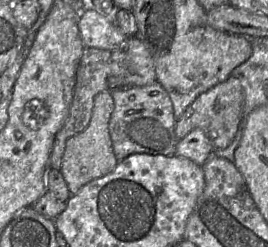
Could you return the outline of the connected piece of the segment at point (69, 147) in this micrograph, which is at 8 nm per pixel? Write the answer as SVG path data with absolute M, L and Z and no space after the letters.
M110 91L100 92L94 98L92 117L88 126L82 132L70 137L66 143L60 170L72 195L76 195L89 182L112 172L118 163L109 134L109 120L113 109L114 102Z

